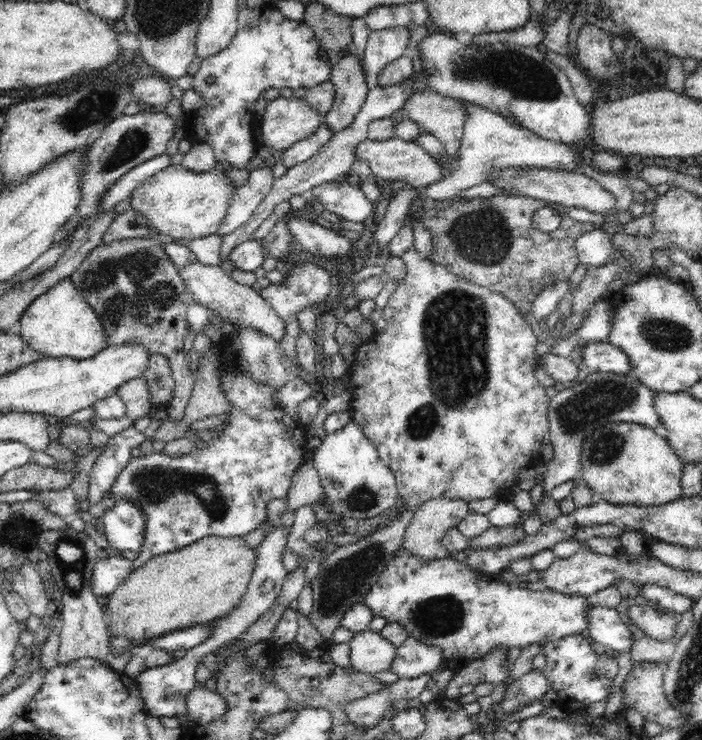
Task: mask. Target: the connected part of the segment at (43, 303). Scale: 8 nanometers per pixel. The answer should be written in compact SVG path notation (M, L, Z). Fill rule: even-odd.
M70 277L52 285L33 300L19 320L20 337L32 350L52 358L91 359L107 347L106 331L95 310L84 300Z

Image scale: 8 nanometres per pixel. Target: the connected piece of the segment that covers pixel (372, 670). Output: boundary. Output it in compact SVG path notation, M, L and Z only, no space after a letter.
M365 630L349 640L351 668L360 673L375 675L392 668L397 646L379 632Z

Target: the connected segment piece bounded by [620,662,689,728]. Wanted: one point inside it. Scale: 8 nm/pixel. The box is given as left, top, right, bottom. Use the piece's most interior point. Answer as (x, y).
(643, 689)

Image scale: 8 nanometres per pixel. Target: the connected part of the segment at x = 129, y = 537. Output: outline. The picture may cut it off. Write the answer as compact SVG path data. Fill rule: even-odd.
M116 499L101 520L106 527L105 536L117 554L123 551L139 552L145 540L144 511L132 500Z

